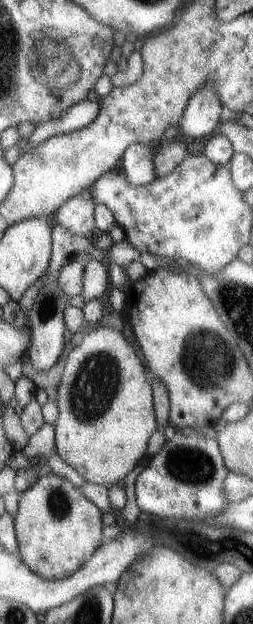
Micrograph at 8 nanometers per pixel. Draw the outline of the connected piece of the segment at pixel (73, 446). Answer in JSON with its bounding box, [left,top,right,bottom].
[55,327,160,487]

